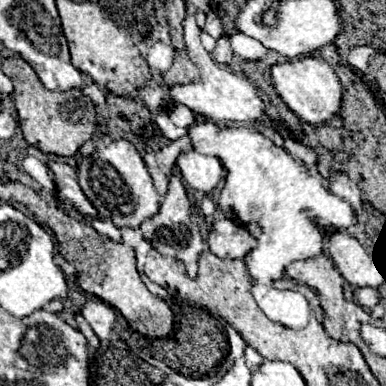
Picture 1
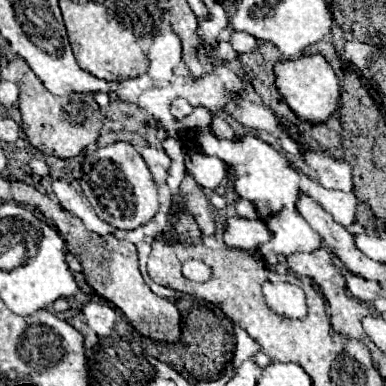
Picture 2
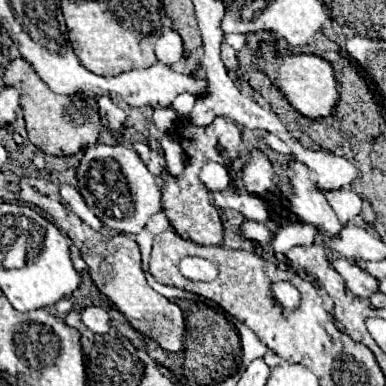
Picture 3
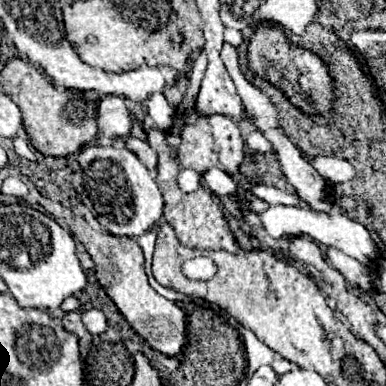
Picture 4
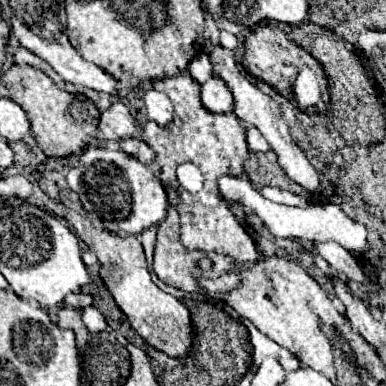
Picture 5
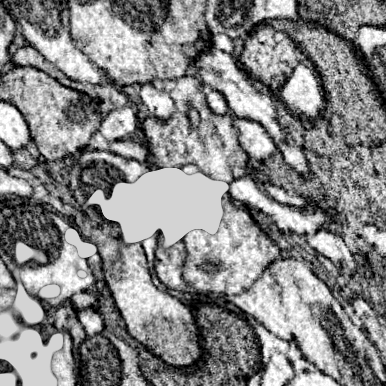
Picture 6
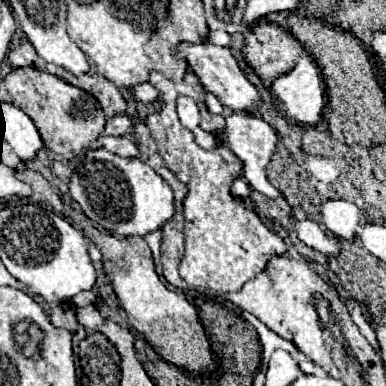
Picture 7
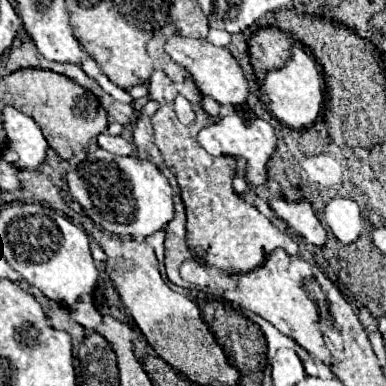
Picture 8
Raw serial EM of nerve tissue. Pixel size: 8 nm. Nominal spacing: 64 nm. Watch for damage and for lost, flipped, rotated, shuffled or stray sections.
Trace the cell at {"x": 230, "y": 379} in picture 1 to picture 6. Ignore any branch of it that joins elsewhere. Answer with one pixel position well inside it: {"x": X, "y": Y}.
{"x": 280, "y": 371}

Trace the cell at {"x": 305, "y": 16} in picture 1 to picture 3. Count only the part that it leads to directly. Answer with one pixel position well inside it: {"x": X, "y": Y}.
{"x": 282, "y": 4}

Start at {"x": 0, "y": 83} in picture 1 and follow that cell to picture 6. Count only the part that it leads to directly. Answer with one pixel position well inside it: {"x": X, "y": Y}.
{"x": 2, "y": 118}

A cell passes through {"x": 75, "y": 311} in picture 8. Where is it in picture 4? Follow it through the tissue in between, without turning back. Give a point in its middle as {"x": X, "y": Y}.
{"x": 95, "y": 321}

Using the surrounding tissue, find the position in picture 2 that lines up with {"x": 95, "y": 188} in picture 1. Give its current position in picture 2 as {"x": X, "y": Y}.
{"x": 97, "y": 188}

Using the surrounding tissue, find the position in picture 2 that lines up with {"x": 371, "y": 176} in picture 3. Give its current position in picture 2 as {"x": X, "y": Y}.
{"x": 371, "y": 176}

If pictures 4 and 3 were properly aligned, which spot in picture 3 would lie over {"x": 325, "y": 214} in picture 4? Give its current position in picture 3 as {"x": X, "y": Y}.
{"x": 326, "y": 216}

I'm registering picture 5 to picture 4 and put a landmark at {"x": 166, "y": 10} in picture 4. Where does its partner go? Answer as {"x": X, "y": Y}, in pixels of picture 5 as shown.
{"x": 161, "y": 13}

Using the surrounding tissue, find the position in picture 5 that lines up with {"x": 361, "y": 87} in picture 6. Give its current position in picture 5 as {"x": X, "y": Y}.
{"x": 365, "y": 88}

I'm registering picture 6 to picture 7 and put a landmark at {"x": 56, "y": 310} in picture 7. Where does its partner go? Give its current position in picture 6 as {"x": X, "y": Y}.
{"x": 57, "y": 311}

